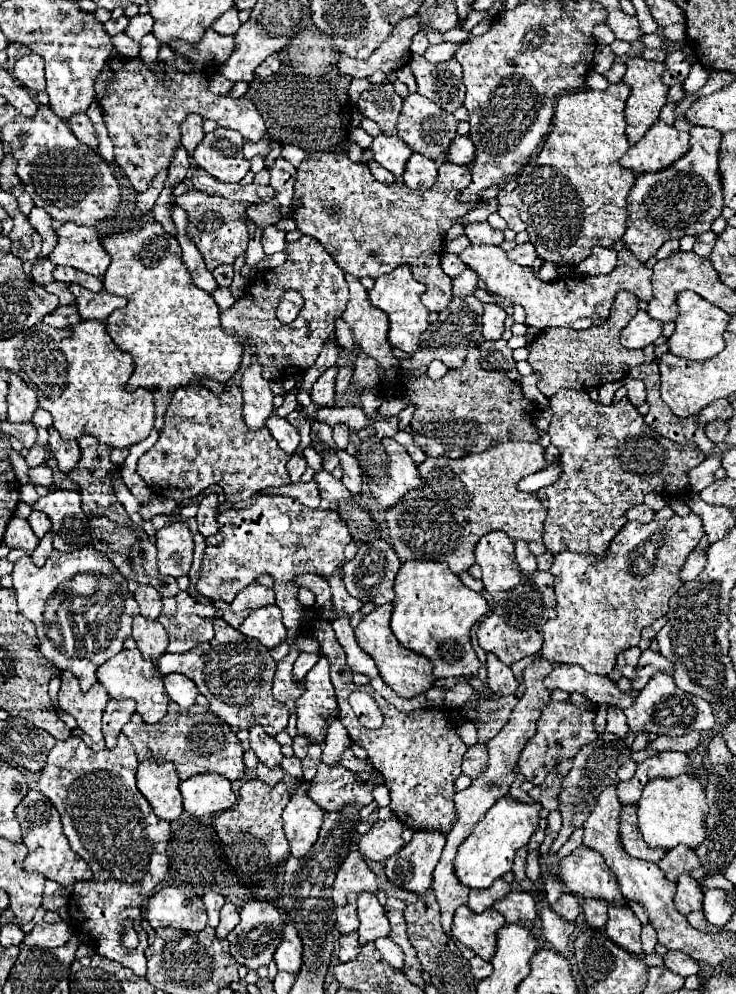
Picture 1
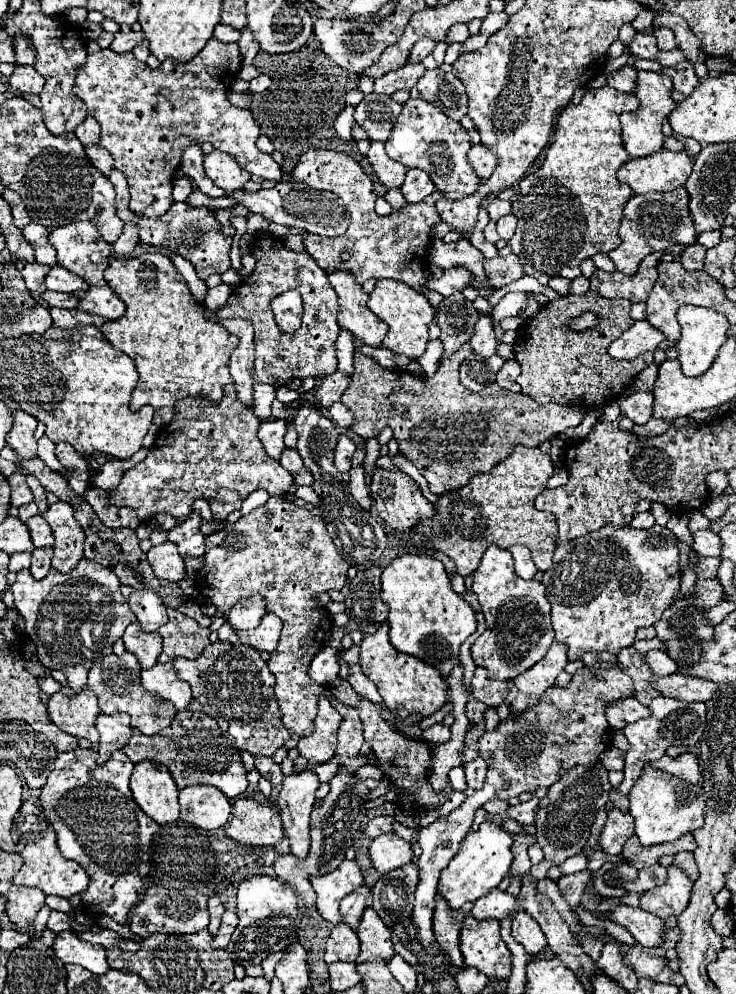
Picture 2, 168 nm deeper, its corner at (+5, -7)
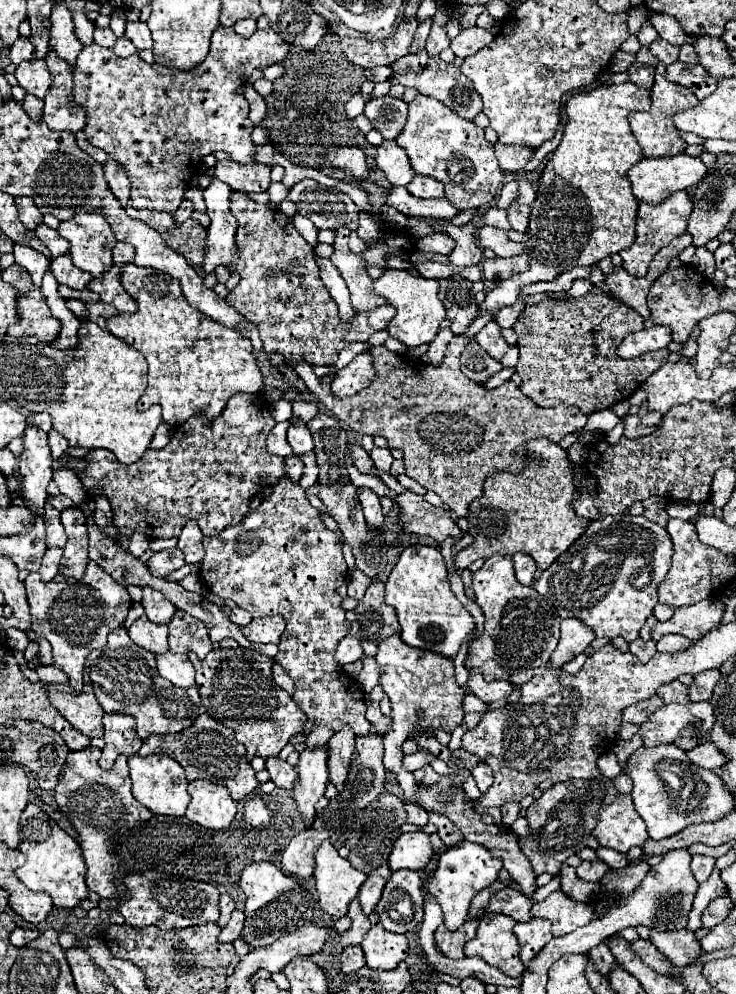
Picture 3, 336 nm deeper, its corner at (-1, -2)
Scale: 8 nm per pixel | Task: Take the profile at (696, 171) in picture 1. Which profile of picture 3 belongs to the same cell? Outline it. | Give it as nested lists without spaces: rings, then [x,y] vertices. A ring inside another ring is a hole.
[[[679,190],[677,194],[665,198],[663,202],[659,204],[647,204],[647,202],[641,202],[639,204],[639,210],[637,210],[637,226],[635,226],[635,242],[625,248],[623,252],[619,252],[619,256],[623,258],[623,268],[633,274],[633,276],[645,276],[647,274],[647,268],[653,260],[653,256],[657,254],[657,250],[665,244],[669,244],[673,238],[681,236],[687,232],[687,222],[689,222],[689,216],[691,216],[691,210],[693,210],[693,204],[687,196],[685,190]]]

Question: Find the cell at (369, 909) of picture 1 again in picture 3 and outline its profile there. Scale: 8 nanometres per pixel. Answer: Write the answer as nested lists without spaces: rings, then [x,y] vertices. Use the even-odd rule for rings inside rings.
[[[375,912],[369,916],[369,920],[371,920],[371,930],[367,932],[361,944],[367,966],[377,970],[391,970],[401,960],[407,958],[407,950],[409,950],[407,938],[405,934],[387,932]]]

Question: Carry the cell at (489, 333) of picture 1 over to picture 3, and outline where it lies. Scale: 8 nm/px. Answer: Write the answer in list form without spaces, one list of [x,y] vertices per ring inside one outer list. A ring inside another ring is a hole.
[[[491,320],[491,322],[487,322],[485,326],[483,326],[483,330],[475,336],[475,342],[491,356],[491,358],[495,358],[495,360],[501,360],[501,356],[507,352],[507,348],[509,348],[509,344],[503,340],[503,336],[501,336],[501,328],[499,328],[499,324],[495,322],[495,320]]]

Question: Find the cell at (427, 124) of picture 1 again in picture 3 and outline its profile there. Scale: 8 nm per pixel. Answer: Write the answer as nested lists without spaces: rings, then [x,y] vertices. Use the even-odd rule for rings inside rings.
[[[417,96],[409,104],[407,124],[395,142],[407,152],[417,174],[431,176],[445,186],[447,200],[455,202],[459,210],[487,206],[505,182],[505,174],[499,170],[493,154],[493,144],[487,142],[483,128],[463,120],[435,98]]]

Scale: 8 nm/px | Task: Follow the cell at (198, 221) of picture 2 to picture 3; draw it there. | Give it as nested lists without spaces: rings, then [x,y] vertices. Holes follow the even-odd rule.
[[[125,206],[125,214],[133,220],[141,220],[155,228],[169,248],[183,254],[185,260],[201,268],[205,250],[207,250],[207,228],[203,228],[197,220],[189,218],[185,222],[175,222],[169,212],[153,212],[153,210],[135,210],[133,206]]]

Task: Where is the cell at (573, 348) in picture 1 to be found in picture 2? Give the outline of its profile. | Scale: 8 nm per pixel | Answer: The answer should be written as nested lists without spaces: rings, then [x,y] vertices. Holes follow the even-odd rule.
[[[593,291],[557,297],[545,303],[541,313],[529,319],[525,327],[517,329],[517,339],[513,343],[515,361],[521,365],[517,377],[521,393],[541,405],[561,403],[593,409],[619,399],[631,387],[637,373],[653,363],[653,353],[643,353],[631,361],[617,361],[607,355],[607,347],[633,325],[629,307],[631,303],[627,299],[607,299]],[[585,311],[595,313],[599,323],[585,331],[571,331],[569,323]]]

